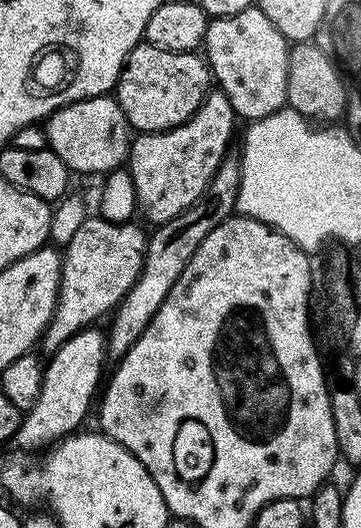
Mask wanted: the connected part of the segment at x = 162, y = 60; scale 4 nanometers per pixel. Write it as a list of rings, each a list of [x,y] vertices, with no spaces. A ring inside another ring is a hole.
[[[141,42],[130,50],[114,95],[122,106],[122,114],[126,114],[129,129],[140,134],[165,132],[190,119],[198,106],[202,106],[213,84],[208,61],[199,51],[158,50],[158,46]]]

